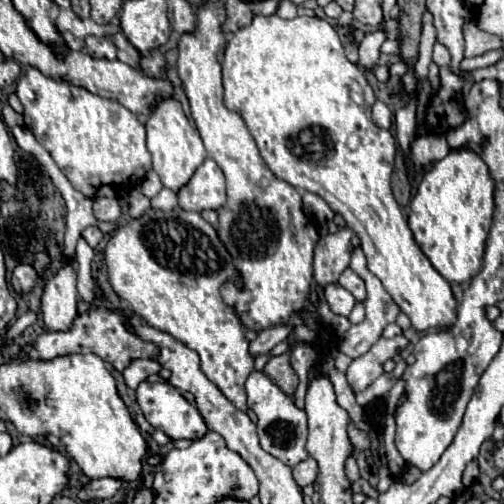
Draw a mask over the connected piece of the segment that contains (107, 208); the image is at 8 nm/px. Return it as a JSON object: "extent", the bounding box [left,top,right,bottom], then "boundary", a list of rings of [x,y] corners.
{"extent":[93,198,121,222],"boundary":[[[95,198],[93,212],[101,222],[117,222],[121,218],[121,206],[117,198]]]}

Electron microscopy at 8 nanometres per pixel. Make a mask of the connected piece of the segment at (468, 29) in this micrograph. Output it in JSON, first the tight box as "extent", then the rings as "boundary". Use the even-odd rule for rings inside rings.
{"extent":[462,20,501,58],"boundary":[[[473,20],[464,23],[462,32],[465,38],[465,58],[481,56],[489,50],[501,48],[501,40],[493,38],[493,34],[485,34],[483,30],[477,30]]]}

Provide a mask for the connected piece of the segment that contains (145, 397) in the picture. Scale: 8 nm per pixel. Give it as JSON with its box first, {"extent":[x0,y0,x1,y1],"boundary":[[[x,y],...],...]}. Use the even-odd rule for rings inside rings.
{"extent":[135,382,207,440],"boundary":[[[141,382],[137,388],[135,388],[135,398],[137,398],[137,404],[143,412],[143,416],[147,418],[147,422],[165,432],[171,440],[181,440],[181,438],[201,438],[201,434],[205,434],[207,426],[205,426],[205,420],[201,418],[199,410],[189,404],[177,388],[173,388],[171,384],[161,384],[161,382]]]}

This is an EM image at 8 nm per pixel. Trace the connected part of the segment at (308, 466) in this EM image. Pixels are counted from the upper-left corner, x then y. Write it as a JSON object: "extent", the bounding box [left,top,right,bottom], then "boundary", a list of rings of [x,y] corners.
{"extent":[293,456,317,488],"boundary":[[[307,456],[303,462],[299,462],[293,468],[293,478],[301,488],[315,482],[315,478],[317,478],[317,462],[311,456]]]}

